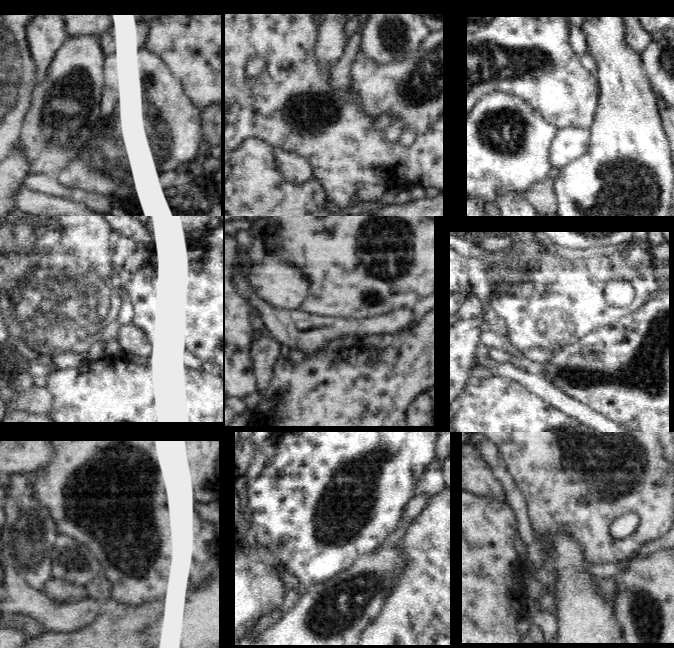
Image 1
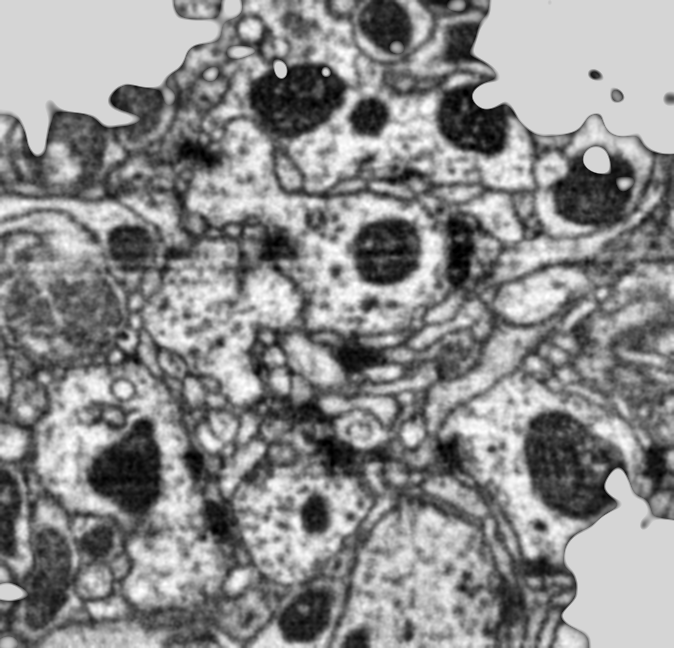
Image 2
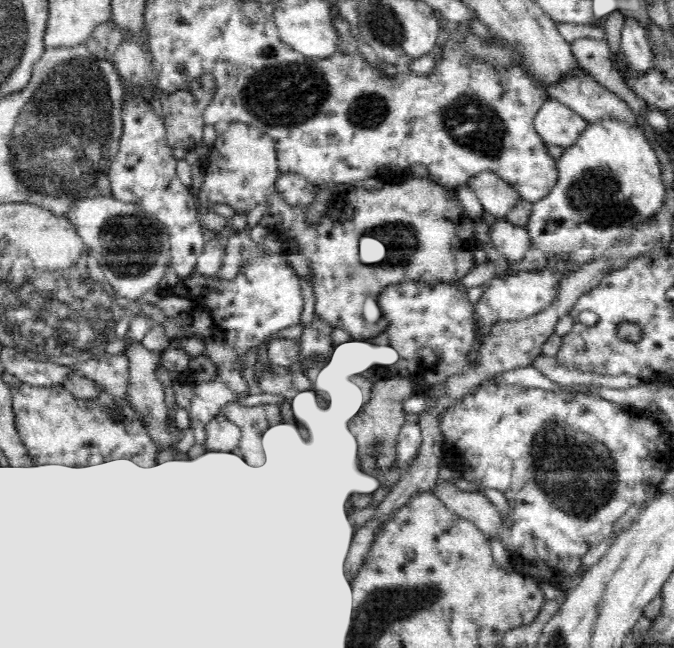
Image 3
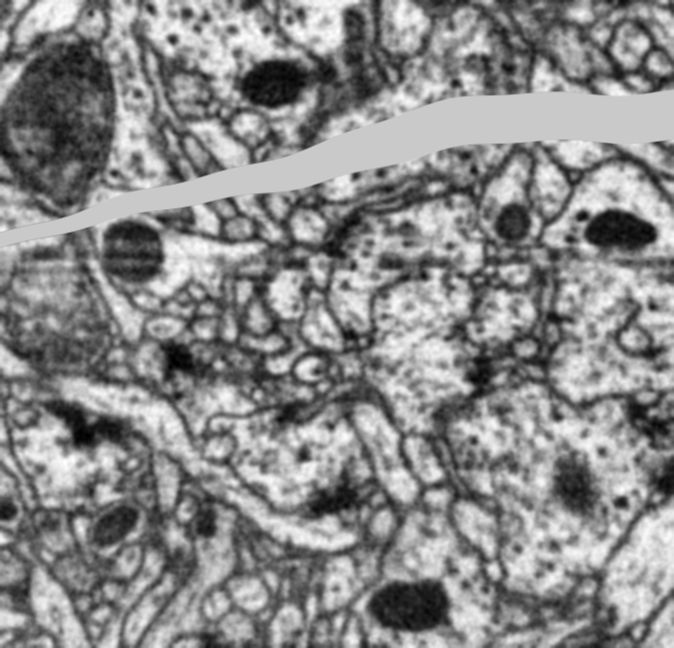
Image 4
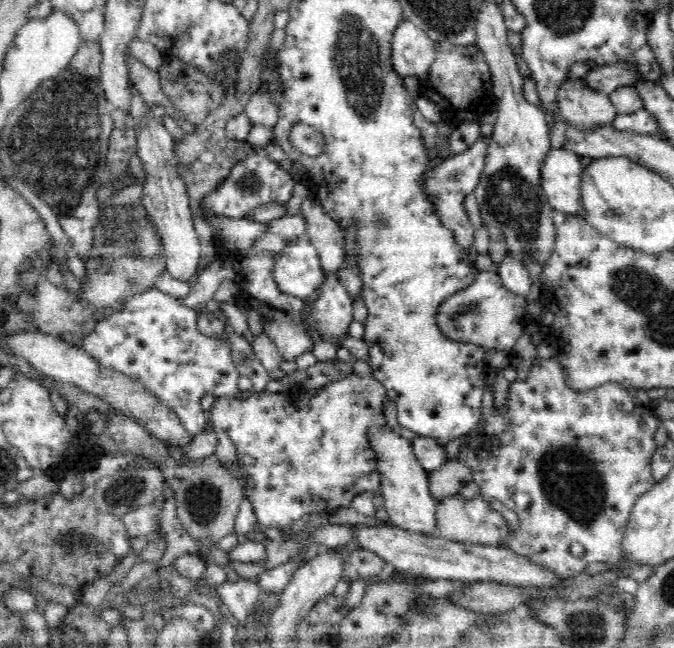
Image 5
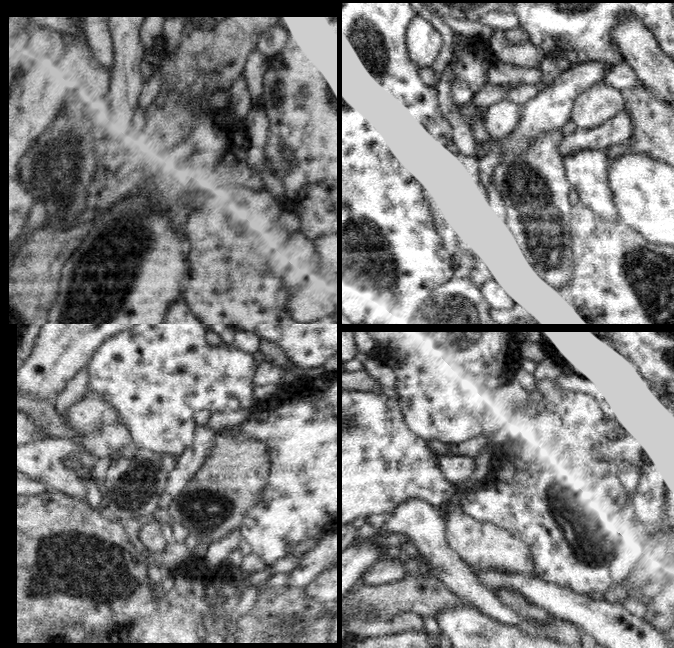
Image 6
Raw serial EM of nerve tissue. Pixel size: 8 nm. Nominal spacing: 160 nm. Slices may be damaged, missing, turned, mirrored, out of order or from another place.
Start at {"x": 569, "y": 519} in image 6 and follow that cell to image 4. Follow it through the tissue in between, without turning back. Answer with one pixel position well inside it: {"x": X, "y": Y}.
{"x": 567, "y": 480}

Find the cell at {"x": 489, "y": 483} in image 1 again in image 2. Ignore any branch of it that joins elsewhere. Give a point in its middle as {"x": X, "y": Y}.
{"x": 446, "y": 487}

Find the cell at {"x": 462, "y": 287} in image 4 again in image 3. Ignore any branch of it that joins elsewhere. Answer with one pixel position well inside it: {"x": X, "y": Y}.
{"x": 431, "y": 330}

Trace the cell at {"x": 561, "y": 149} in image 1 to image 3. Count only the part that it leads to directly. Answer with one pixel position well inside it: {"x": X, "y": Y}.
{"x": 556, "y": 124}

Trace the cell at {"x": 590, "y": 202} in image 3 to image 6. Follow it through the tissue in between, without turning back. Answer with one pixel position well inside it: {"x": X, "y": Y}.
{"x": 657, "y": 201}

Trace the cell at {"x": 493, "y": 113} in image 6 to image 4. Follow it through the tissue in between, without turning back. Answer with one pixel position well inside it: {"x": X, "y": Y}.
{"x": 378, "y": 253}

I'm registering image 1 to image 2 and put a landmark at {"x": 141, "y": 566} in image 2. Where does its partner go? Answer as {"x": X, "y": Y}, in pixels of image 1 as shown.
{"x": 122, "y": 576}

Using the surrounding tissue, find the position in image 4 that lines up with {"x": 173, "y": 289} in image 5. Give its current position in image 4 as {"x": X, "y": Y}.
{"x": 175, "y": 303}

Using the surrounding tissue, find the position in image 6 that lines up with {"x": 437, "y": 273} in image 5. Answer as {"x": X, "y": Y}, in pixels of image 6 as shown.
{"x": 421, "y": 282}

